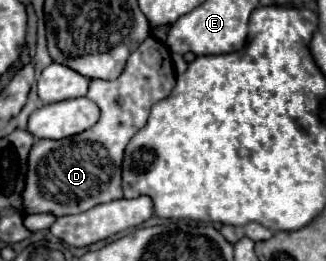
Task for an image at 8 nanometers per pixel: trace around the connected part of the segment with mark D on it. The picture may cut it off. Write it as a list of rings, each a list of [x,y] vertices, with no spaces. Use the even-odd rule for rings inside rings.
[[[149,35],[127,59],[127,65],[123,69],[123,73],[113,79],[113,81],[103,81],[103,79],[91,79],[89,83],[89,91],[87,97],[101,109],[101,117],[99,121],[73,137],[67,139],[59,139],[59,141],[47,141],[41,139],[35,143],[35,147],[31,149],[29,155],[29,171],[27,171],[27,187],[23,191],[23,201],[27,203],[27,213],[53,213],[57,217],[61,215],[75,215],[75,213],[83,213],[89,211],[95,205],[101,203],[109,203],[119,199],[121,193],[121,161],[123,161],[123,151],[129,143],[129,139],[147,123],[149,111],[151,107],[159,101],[165,99],[171,89],[175,87],[175,69],[173,69],[173,61],[171,61],[171,53],[169,47],[155,39],[153,35]]]

